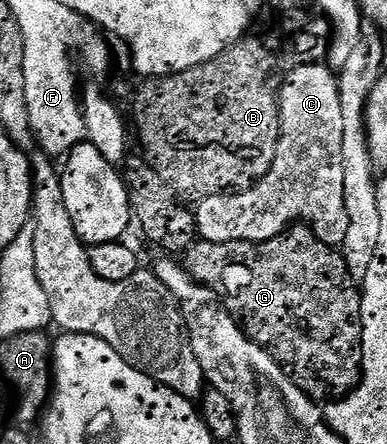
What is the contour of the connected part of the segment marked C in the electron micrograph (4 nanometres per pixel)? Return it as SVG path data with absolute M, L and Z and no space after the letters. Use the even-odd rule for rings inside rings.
M325 63L298 64L285 77L278 106L282 110L282 133L276 146L276 158L268 174L257 184L233 194L208 196L197 201L198 236L208 242L270 240L291 224L304 223L326 244L341 246L348 234L348 210L344 210L344 110L339 77Z

